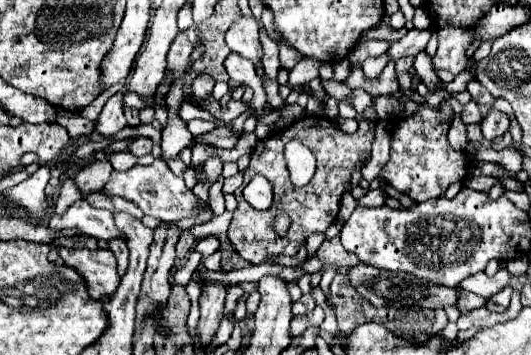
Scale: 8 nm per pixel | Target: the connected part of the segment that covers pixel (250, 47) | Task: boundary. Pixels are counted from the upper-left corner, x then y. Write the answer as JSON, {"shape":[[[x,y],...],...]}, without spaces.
{"shape":[[[241,18],[239,22],[231,24],[225,38],[227,38],[227,46],[233,52],[241,54],[243,58],[253,60],[255,64],[261,62],[263,50],[261,50],[259,32],[257,32],[257,20],[255,18]]]}

